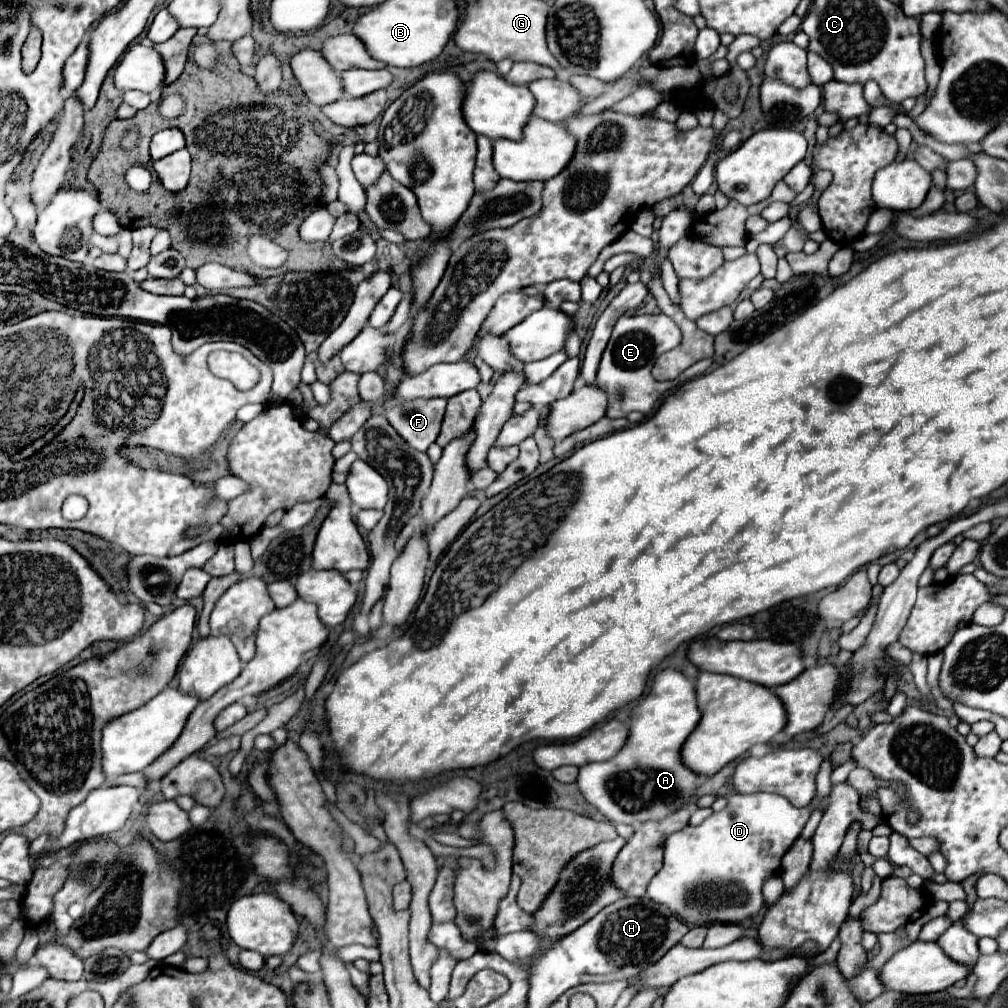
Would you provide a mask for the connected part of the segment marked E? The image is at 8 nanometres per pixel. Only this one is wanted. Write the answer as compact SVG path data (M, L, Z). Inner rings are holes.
M622 315L616 321L612 337L608 341L608 347L602 355L600 373L598 373L598 387L602 391L606 391L606 395L608 395L606 417L626 417L630 411L640 411L644 415L650 415L664 393L668 393L670 389L706 373L706 369L712 365L712 359L698 361L696 365L686 369L686 373L682 373L674 381L666 381L666 383L654 381L654 377L652 377L654 361L662 353L674 349L680 343L680 339L682 339L680 329L670 317L662 317L662 315L632 315L630 317L630 315Z

